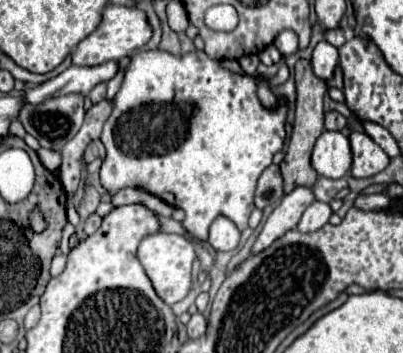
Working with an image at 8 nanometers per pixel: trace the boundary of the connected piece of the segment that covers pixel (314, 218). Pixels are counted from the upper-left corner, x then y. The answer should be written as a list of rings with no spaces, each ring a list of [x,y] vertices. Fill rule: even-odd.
[[[315,200],[301,216],[299,224],[297,224],[297,230],[299,232],[315,232],[319,228],[323,228],[327,222],[329,222],[329,216],[333,214],[331,206],[325,204],[325,202],[319,202]]]

